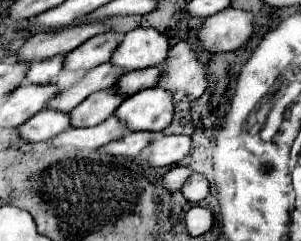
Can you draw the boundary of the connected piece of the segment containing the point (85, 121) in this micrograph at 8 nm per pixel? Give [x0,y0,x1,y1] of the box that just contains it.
[71,88,125,126]

